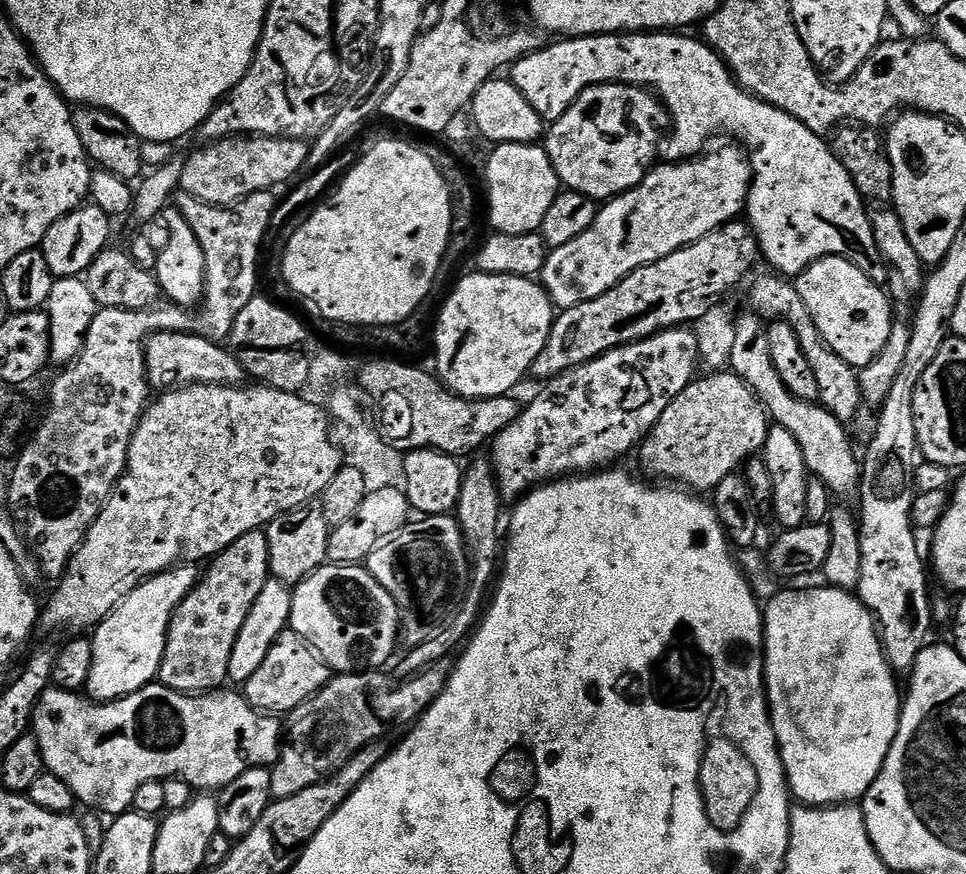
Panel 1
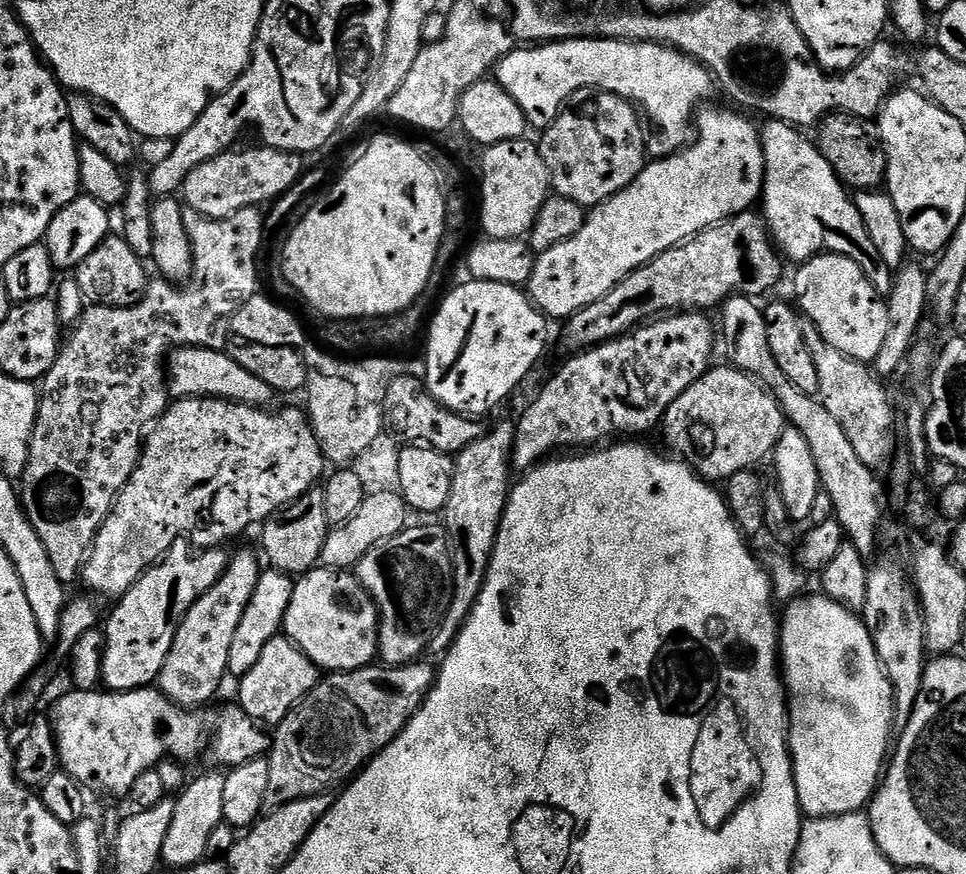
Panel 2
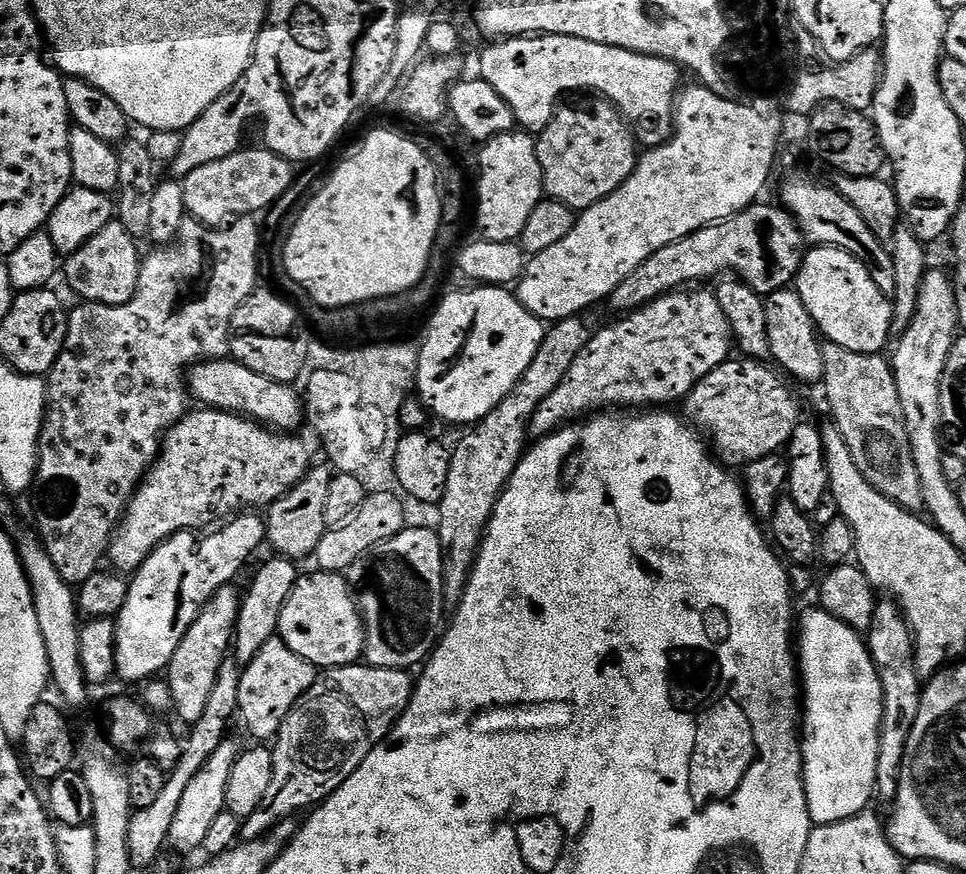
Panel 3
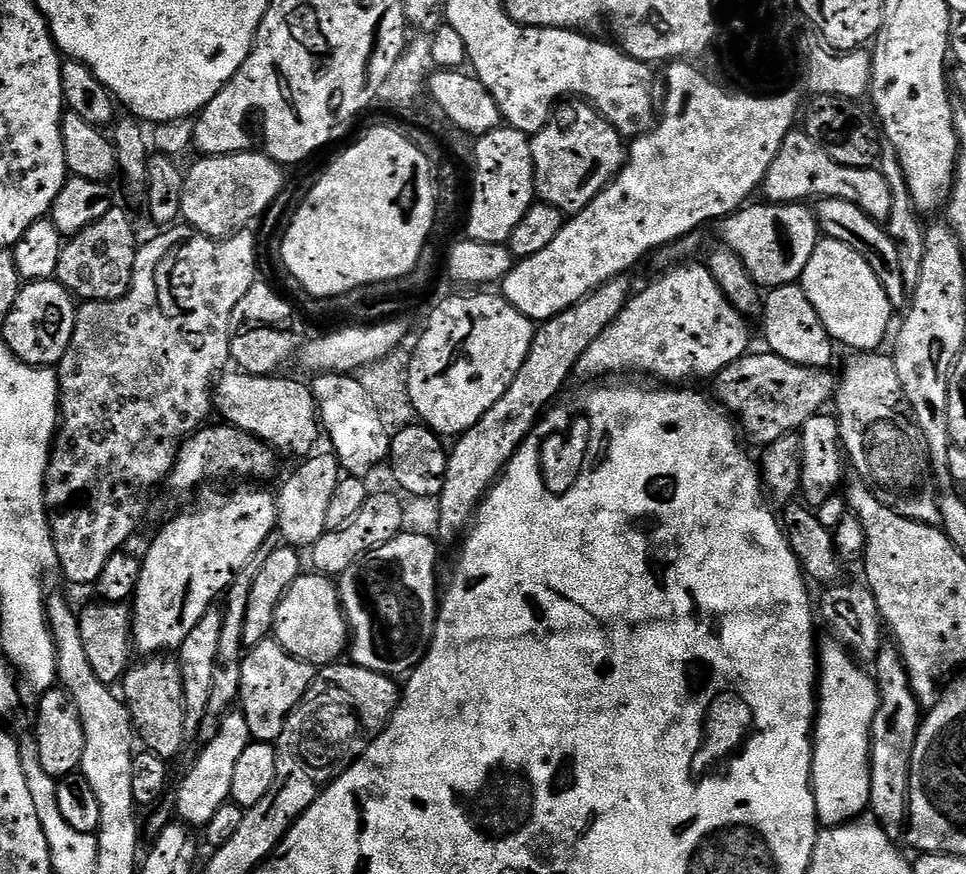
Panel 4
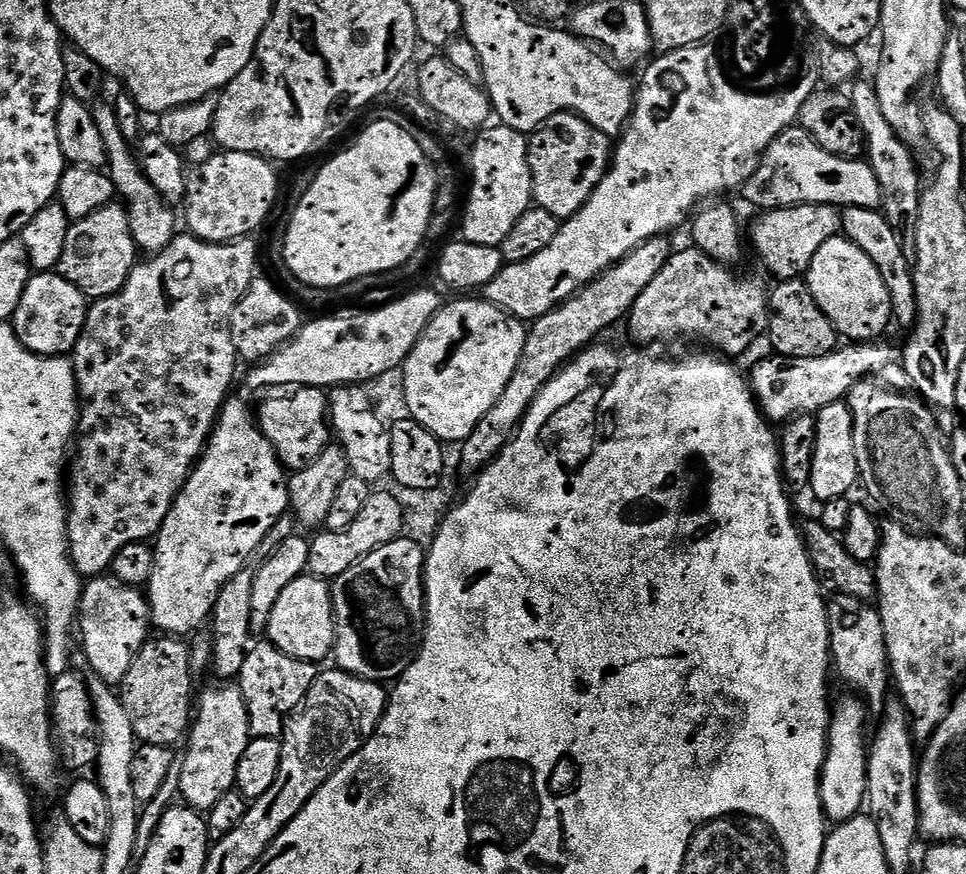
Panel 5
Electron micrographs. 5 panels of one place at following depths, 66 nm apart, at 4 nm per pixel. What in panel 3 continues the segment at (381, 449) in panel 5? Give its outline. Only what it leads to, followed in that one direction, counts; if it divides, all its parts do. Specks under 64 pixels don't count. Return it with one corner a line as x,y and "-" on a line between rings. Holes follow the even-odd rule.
313,369
304,389
305,417
308,426
320,436
324,450
329,459
329,465
337,473
363,473
363,469
370,465
374,451
380,451
385,442
387,418
377,406
370,406
362,402
360,384
342,372
332,372
326,369

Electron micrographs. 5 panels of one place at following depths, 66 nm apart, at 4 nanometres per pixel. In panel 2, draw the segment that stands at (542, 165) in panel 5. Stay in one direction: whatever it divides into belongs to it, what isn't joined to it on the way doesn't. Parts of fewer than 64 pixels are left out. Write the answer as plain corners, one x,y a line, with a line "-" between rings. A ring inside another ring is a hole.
588,90
573,99
538,140
552,179
551,191
591,210
634,183
646,163
646,135
640,119
636,105
613,92

